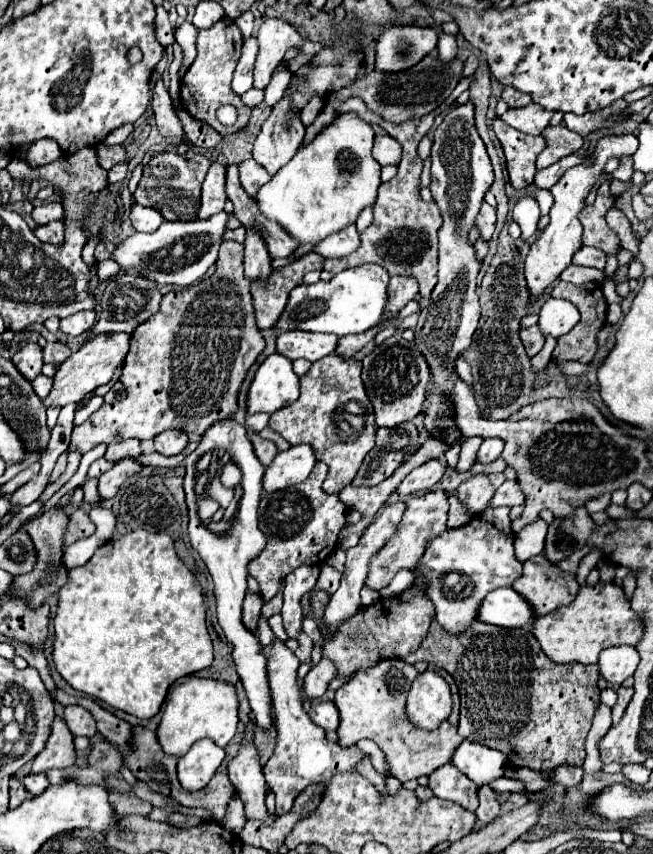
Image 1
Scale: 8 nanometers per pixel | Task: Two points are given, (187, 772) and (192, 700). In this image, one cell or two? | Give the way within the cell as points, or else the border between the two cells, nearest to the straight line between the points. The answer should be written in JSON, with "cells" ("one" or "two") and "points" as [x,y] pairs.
{"cells":"two","points":[[177,759],[185,756],[188,750],[197,741],[202,740],[202,738],[209,738],[220,748],[224,749]]}

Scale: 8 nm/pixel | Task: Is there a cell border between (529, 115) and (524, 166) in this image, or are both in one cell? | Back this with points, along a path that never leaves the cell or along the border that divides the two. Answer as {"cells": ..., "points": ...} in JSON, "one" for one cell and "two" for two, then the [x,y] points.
{"cells":"two","points":[[500,118],[508,126],[524,134],[529,134],[530,136],[542,135]]}

